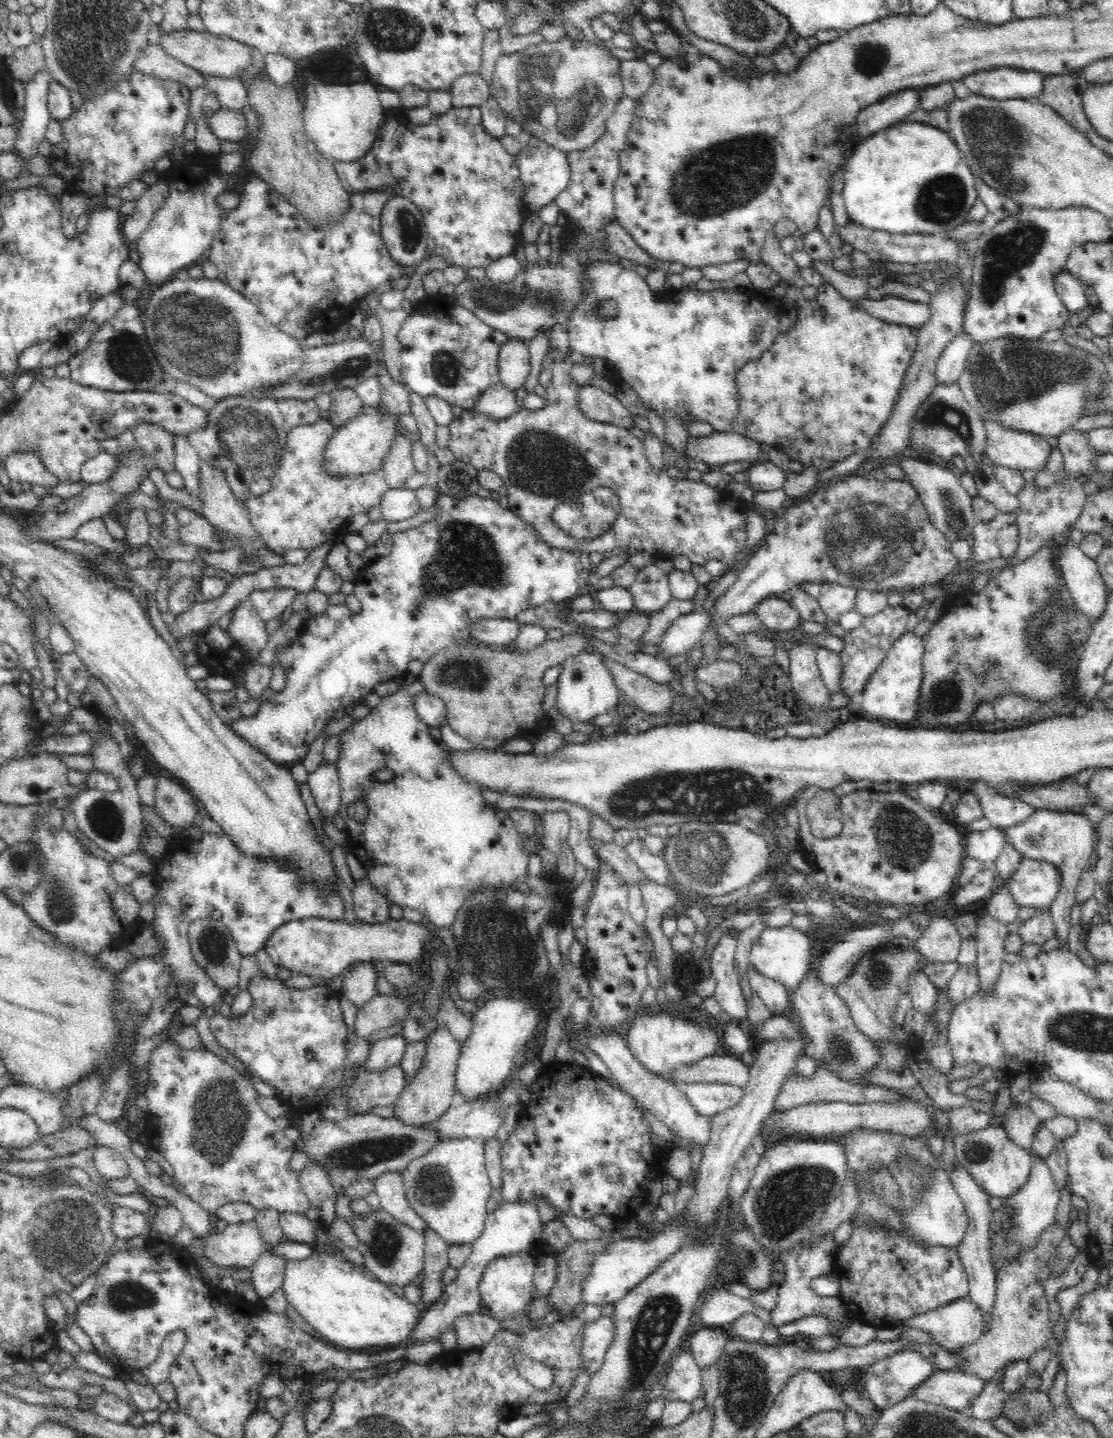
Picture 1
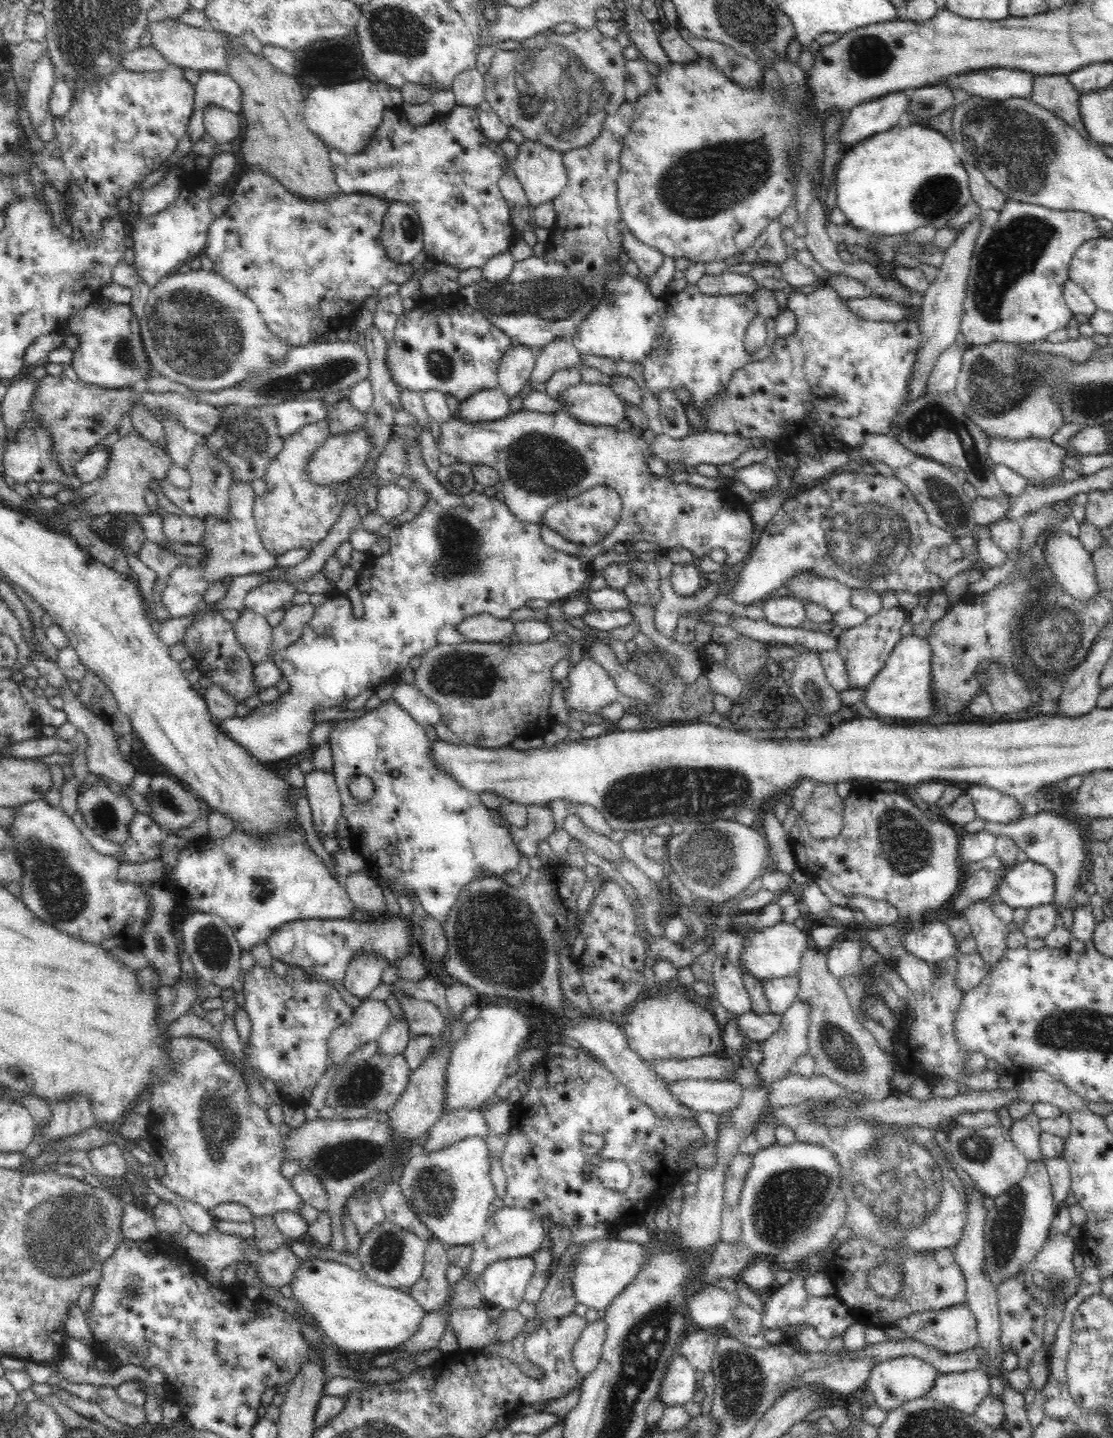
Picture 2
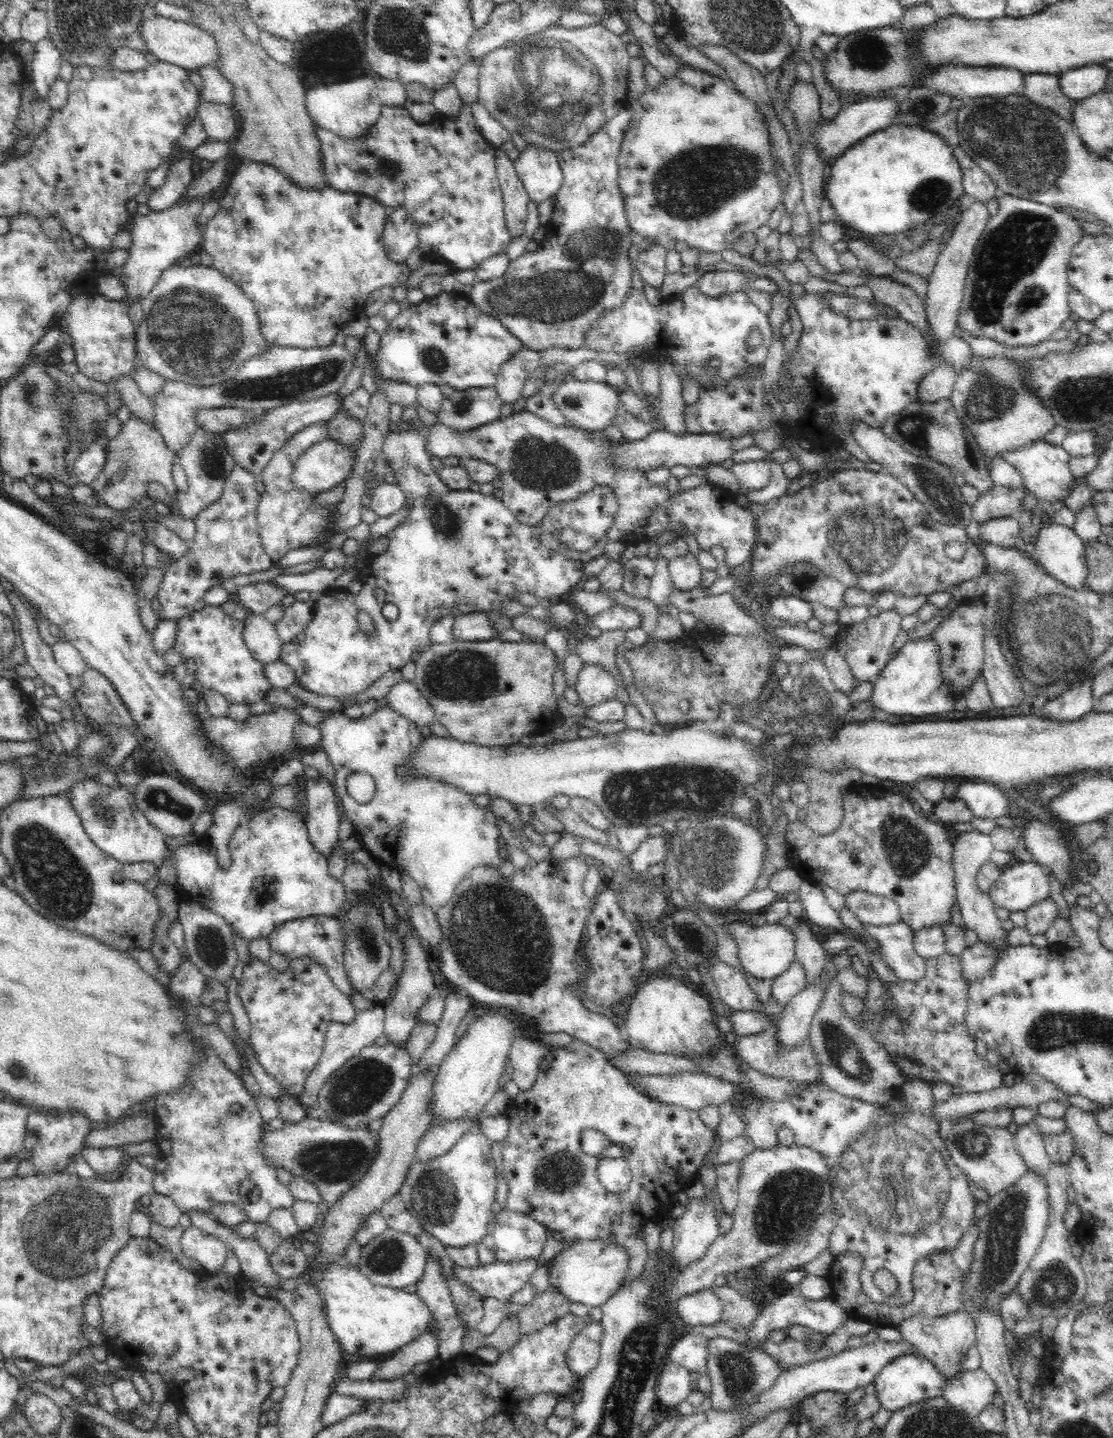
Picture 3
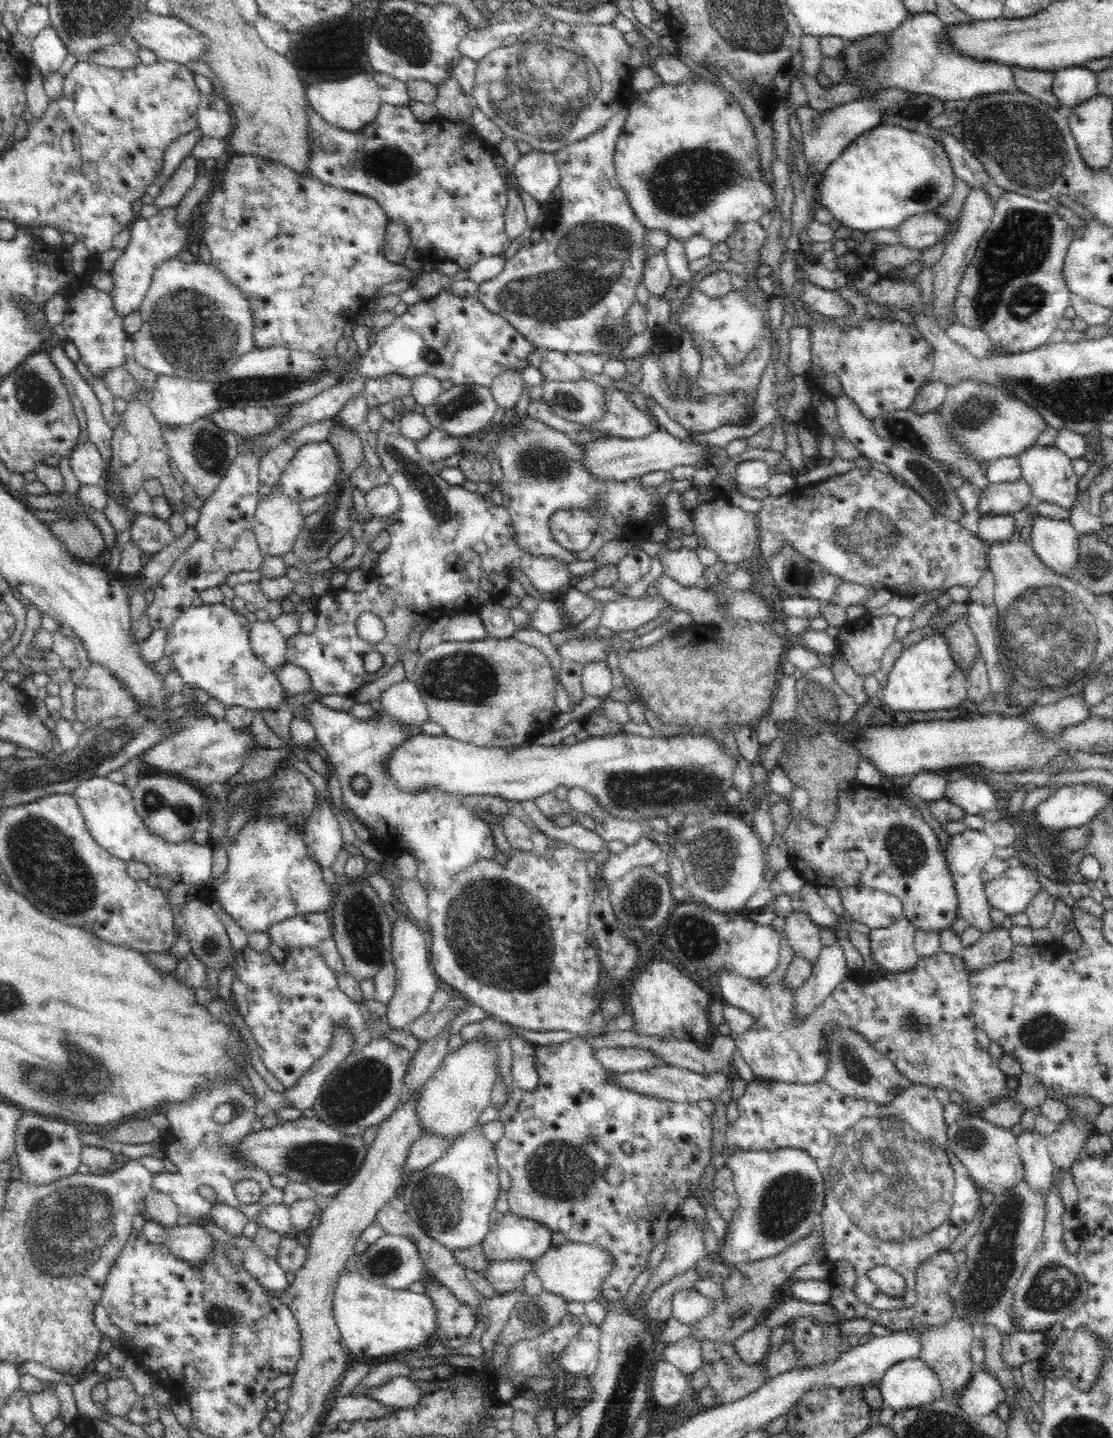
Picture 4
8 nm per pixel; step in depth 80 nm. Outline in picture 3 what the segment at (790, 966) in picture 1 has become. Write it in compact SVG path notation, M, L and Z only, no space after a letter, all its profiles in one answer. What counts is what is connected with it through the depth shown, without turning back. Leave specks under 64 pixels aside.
M728 922L726 931L736 939L738 957L742 967L754 978L773 979L784 974L796 962L796 935L794 928L787 928L780 923L764 926L748 926L744 922Z

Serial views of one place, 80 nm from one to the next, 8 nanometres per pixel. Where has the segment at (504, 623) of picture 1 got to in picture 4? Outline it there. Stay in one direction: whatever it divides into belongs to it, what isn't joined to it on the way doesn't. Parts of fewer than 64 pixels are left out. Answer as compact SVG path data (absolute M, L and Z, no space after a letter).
M477 612L451 616L441 635L444 641L450 642L472 642L486 637L487 627Z

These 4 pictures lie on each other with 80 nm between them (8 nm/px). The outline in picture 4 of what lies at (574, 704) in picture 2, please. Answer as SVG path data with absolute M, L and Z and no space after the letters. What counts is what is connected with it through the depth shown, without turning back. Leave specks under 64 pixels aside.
M606 661L585 664L580 682L584 696L593 696L600 700L608 698L608 695L614 689L612 673L609 663L606 663Z

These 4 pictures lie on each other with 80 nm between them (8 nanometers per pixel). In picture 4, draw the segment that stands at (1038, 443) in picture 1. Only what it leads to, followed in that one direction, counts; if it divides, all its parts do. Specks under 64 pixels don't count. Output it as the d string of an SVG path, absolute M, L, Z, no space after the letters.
M1032 446L1024 449L1017 458L1021 478L1030 486L1032 497L1046 504L1056 504L1070 509L1077 501L1078 479L1070 459L1063 451L1054 446Z

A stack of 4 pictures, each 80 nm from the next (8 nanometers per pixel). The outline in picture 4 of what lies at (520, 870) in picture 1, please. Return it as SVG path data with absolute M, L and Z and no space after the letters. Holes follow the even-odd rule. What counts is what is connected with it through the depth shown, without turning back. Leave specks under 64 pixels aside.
M318 701L310 702L306 710L307 721L316 730L317 742L315 747L330 762L335 775L338 777L343 804L355 816L356 820L368 830L370 844L381 852L386 859L393 861L405 852L415 858L416 878L426 894L428 889L445 891L451 886L456 874L462 869L466 869L468 865L474 864L480 859L495 859L498 849L496 841L494 841L492 825L476 813L476 808L474 810L474 808L466 807L460 794L452 794L433 786L432 788L416 790L416 792L408 792L407 790L400 790L399 786L396 786L396 783L389 777L387 773L389 756L400 745L403 745L404 741L412 738L407 730L405 732L404 726L407 726L406 724L384 711L376 711L374 716L366 720L358 719L350 712L332 710L320 705ZM356 774L365 774L371 784L363 797L356 795L354 789L348 785L348 782Z

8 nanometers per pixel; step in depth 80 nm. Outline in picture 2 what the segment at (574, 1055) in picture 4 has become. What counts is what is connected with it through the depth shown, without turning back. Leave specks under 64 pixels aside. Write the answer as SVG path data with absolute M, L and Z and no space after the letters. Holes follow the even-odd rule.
M586 1050L578 1052L576 1060L557 1055L540 1062L536 1076L528 1083L528 1092L513 1104L511 1129L500 1157L506 1175L504 1205L528 1208L541 1218L548 1216L552 1223L569 1232L572 1226L580 1224L606 1224L616 1230L643 1219L650 1204L660 1202L660 1196L669 1192L671 1184L680 1185L683 1175L676 1165L678 1154L686 1146L698 1145L705 1136L699 1125L690 1121L670 1121L656 1116L650 1107L628 1092L599 1059L589 1058ZM588 1132L602 1136L604 1144L596 1155L587 1158L582 1153L581 1138ZM603 1160L618 1160L628 1165L630 1184L624 1192L603 1185L594 1171Z

